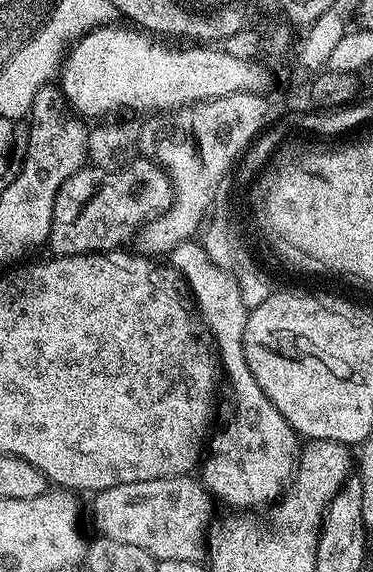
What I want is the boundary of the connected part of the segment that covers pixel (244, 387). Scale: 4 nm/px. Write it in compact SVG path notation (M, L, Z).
M184 242L173 248L169 263L186 279L190 294L195 294L194 306L213 336L222 370L226 378L227 375L231 378L231 391L235 394L235 416L228 421L224 431L216 430L210 438L209 454L201 467L202 478L212 496L235 507L243 507L246 503L266 504L280 494L281 484L291 477L301 449L301 439L289 421L277 413L265 393L261 393L257 381L249 373L243 353L243 333L249 308L241 301L238 280L211 260L204 244L202 247L195 242Z

